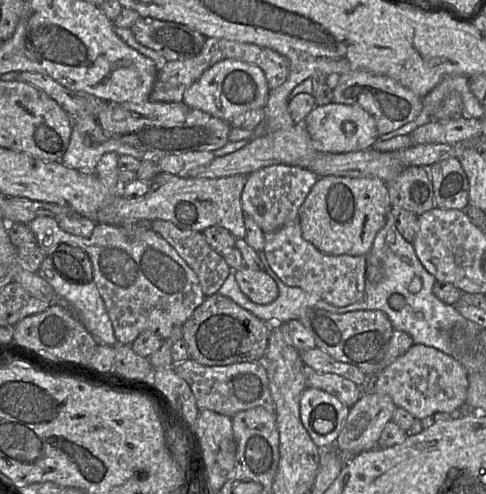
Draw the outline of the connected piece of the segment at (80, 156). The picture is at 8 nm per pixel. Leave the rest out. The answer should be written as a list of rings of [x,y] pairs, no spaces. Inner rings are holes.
[[[72,118],[72,133],[69,146],[62,157],[61,162],[72,169],[82,172],[95,173],[98,162],[106,153],[129,155],[136,159],[143,159],[143,153],[116,139],[109,139],[103,143],[91,143],[91,139],[80,133],[74,125]]]

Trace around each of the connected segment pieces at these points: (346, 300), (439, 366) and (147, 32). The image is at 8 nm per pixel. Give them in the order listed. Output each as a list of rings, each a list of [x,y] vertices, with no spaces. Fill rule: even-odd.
[[[298,220],[288,222],[274,232],[264,233],[263,253],[273,272],[287,286],[300,288],[336,307],[345,307],[360,302],[364,298],[366,256],[332,256],[322,253],[302,237]]]
[[[413,344],[409,350],[380,371],[373,390],[391,397],[396,407],[403,408],[421,420],[437,412],[453,412],[466,402],[468,374],[454,358],[433,348]]]
[[[139,17],[130,30],[139,43],[157,51],[167,61],[197,55],[206,39],[184,24],[150,17]]]

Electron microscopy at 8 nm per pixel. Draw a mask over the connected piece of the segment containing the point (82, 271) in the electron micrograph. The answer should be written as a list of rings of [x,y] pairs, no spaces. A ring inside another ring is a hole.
[[[59,244],[46,258],[49,258],[50,269],[71,283],[87,284],[93,281],[93,264],[80,247]]]

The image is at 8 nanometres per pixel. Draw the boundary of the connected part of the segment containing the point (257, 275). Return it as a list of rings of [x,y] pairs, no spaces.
[[[243,266],[234,272],[241,292],[252,302],[266,305],[278,297],[278,287],[265,271],[257,271]]]

